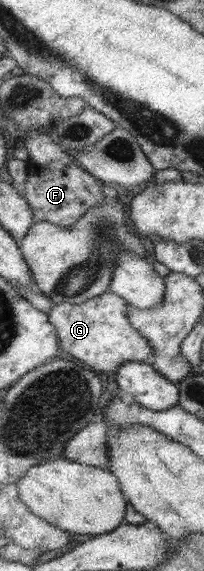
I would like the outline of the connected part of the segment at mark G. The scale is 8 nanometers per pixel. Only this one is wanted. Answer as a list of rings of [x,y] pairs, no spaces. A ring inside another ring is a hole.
[[[109,290],[79,304],[53,305],[47,311],[59,337],[60,347],[93,371],[103,375],[113,374],[127,361],[148,362],[153,356],[149,341],[128,320],[126,301]]]

